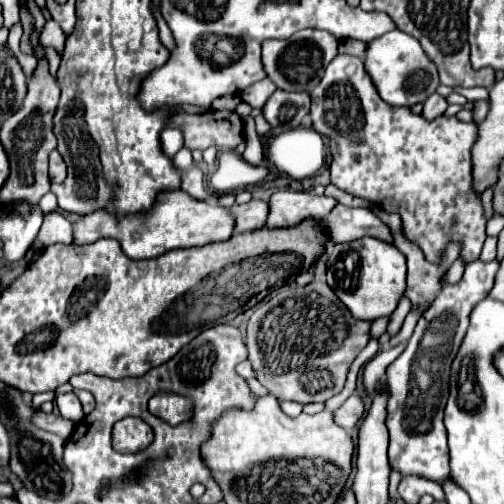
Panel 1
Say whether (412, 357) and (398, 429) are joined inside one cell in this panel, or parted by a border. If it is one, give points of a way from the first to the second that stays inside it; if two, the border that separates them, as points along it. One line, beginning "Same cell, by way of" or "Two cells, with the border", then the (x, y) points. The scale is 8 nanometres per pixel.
Same cell, by way of (405, 370), (397, 426)

